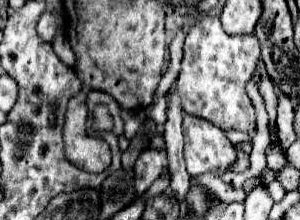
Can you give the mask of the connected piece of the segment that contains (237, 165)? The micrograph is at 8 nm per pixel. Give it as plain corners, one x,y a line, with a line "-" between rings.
234,145
234,147
236,147
236,161
234,161
234,167
230,167
230,171
234,171
234,173
246,171
250,167
250,155
244,153
238,145

